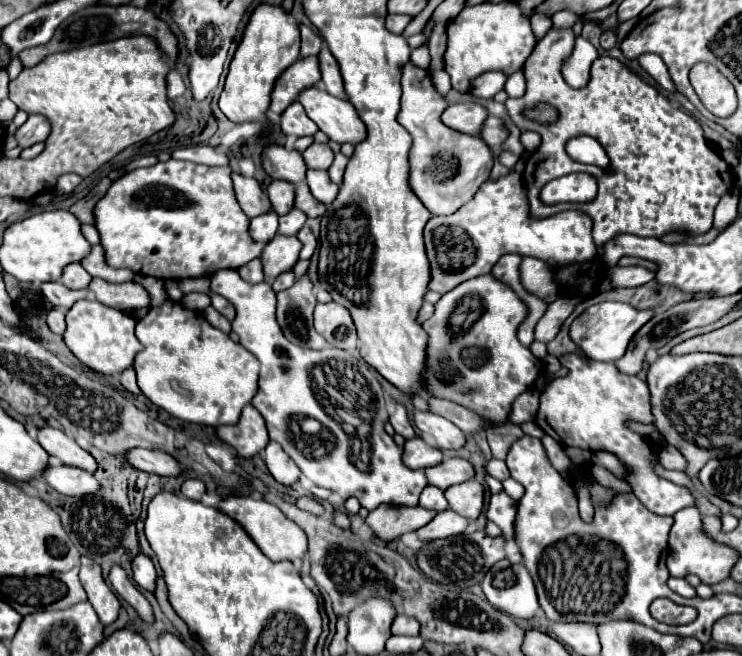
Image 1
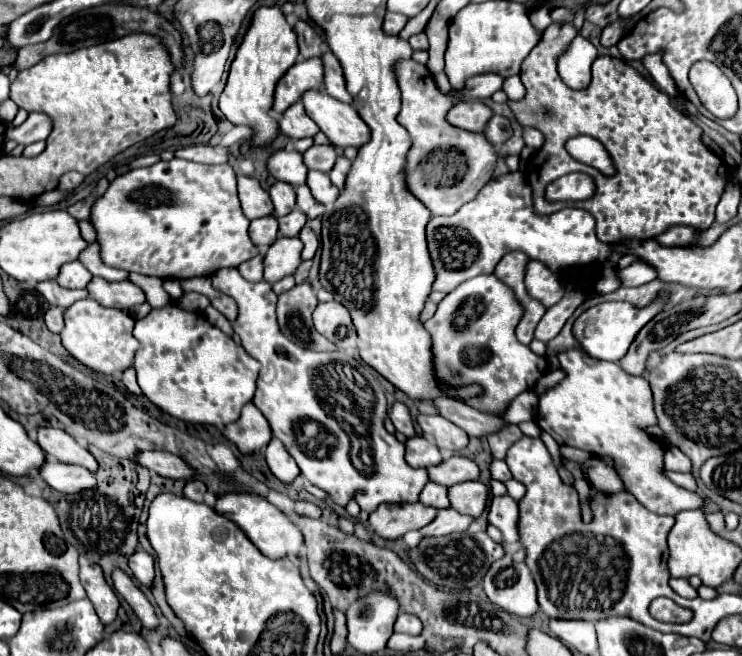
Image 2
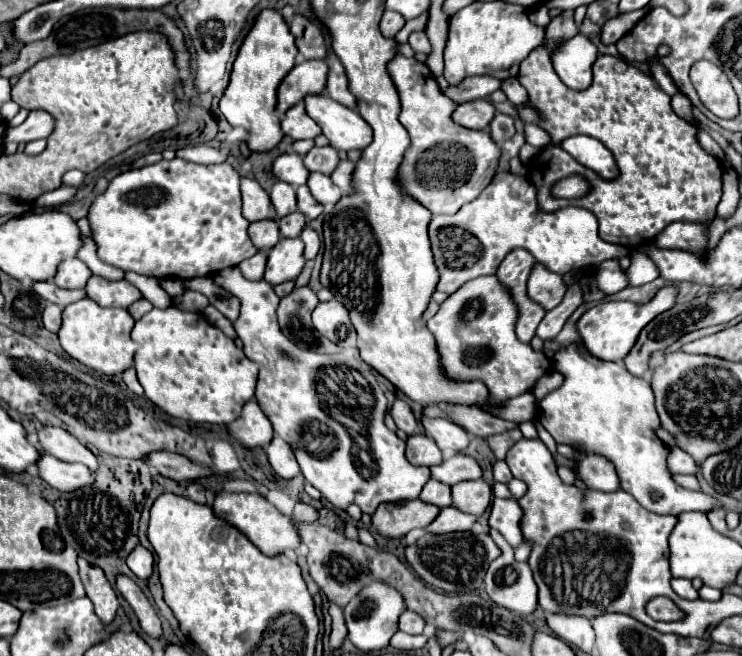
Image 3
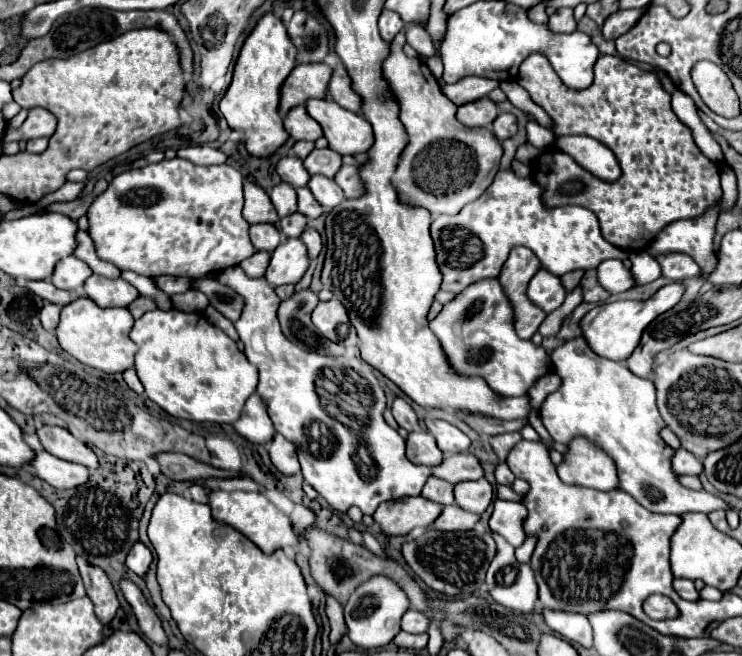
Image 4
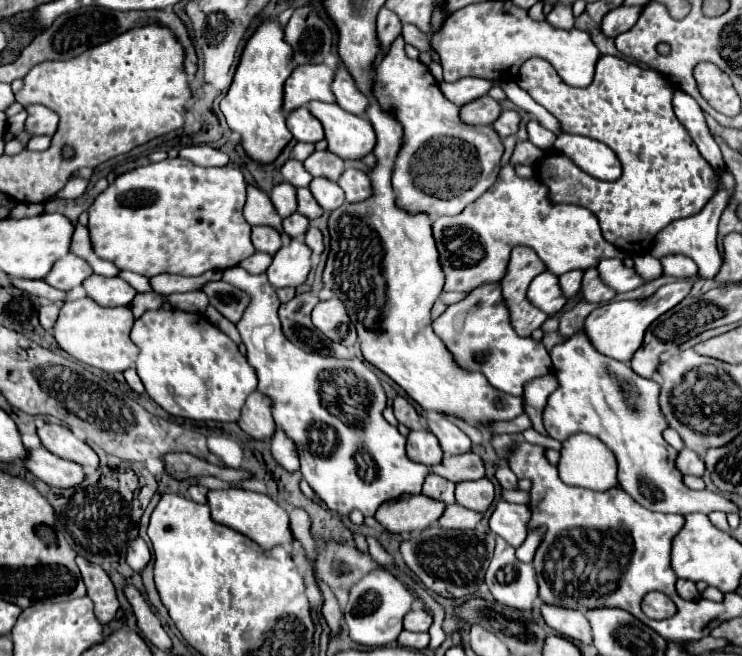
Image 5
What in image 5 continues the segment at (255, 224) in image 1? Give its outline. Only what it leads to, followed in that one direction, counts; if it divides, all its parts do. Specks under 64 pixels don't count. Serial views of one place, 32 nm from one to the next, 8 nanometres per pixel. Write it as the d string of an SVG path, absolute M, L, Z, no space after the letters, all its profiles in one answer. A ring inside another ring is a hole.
M252 226L252 244L260 252L274 254L282 246L282 236L272 226Z

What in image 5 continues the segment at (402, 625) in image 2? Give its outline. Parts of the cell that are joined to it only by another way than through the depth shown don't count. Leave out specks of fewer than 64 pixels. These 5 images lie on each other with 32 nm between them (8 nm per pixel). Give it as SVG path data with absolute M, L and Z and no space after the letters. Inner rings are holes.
M410 610L404 616L404 630L408 632L428 632L432 624L432 616L426 610Z

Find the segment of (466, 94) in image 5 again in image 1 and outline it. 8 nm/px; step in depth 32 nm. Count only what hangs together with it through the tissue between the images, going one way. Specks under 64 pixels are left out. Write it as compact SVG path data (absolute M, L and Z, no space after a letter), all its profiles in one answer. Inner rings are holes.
M500 70L486 72L486 74L478 76L476 80L472 80L470 94L478 96L478 98L494 98L500 90L504 90L506 80L508 80L508 76L504 72L500 72Z

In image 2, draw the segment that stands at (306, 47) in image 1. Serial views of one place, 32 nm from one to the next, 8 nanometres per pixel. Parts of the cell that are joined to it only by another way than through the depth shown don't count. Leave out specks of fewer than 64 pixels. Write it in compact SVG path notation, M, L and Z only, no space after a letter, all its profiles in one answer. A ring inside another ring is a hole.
M296 22L294 24L298 32L298 46L300 46L300 58L312 58L312 56L322 56L324 52L324 36L316 34L316 28L308 22Z

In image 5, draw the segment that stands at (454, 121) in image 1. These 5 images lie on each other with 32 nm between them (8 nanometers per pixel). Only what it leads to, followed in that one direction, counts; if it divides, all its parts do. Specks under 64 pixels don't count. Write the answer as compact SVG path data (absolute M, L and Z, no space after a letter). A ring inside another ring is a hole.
M482 96L460 108L460 120L472 126L490 126L500 116L500 112L500 102L492 100L490 96Z

